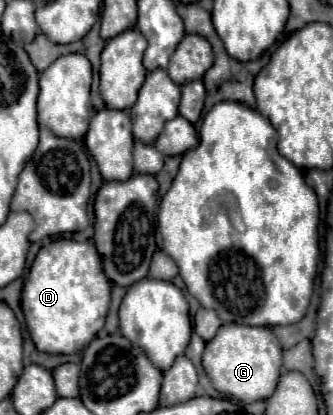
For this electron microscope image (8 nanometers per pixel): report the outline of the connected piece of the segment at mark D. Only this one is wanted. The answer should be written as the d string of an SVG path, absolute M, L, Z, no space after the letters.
M52 240L36 254L22 290L22 312L32 342L46 354L74 354L104 326L110 306L110 280L102 270L102 258L90 240Z

